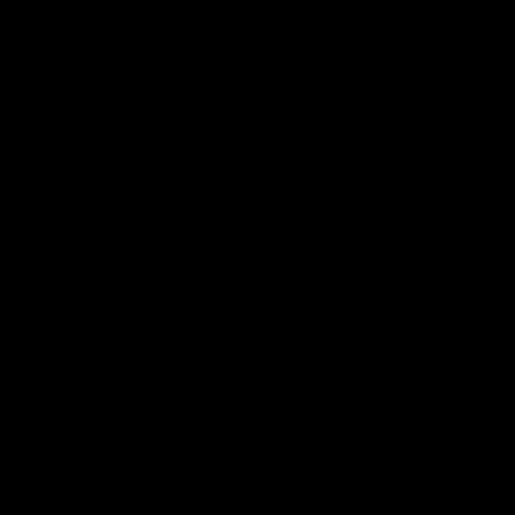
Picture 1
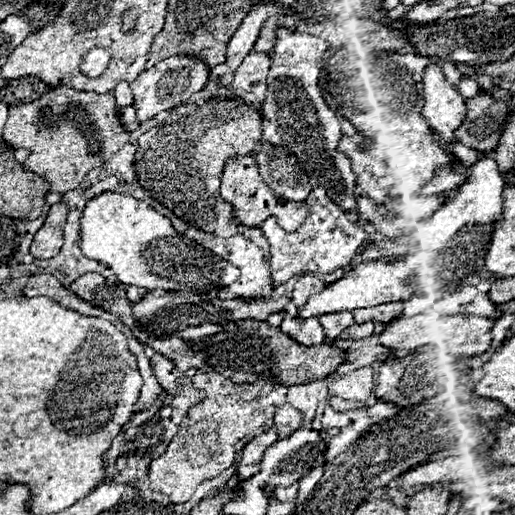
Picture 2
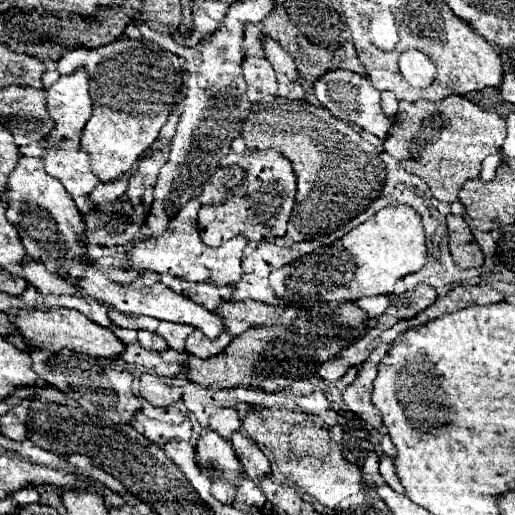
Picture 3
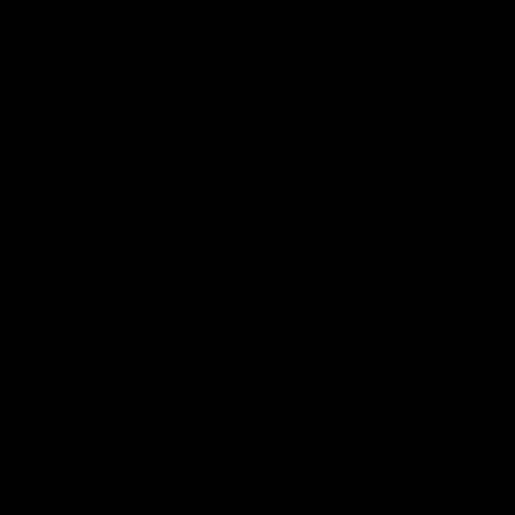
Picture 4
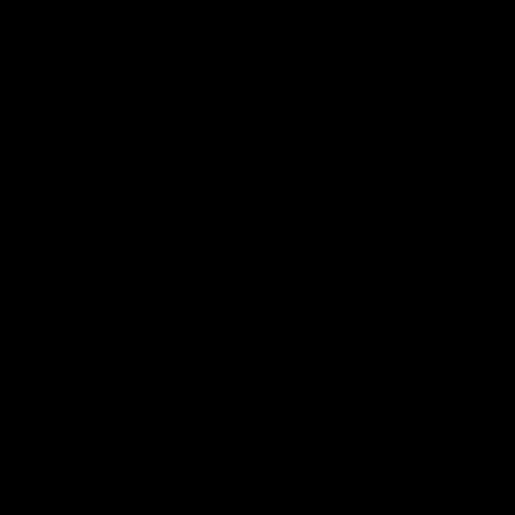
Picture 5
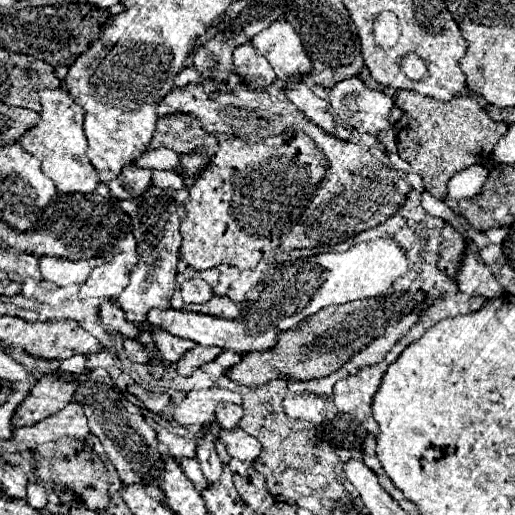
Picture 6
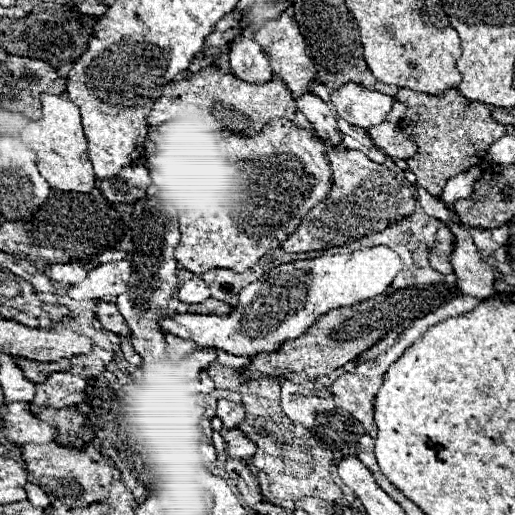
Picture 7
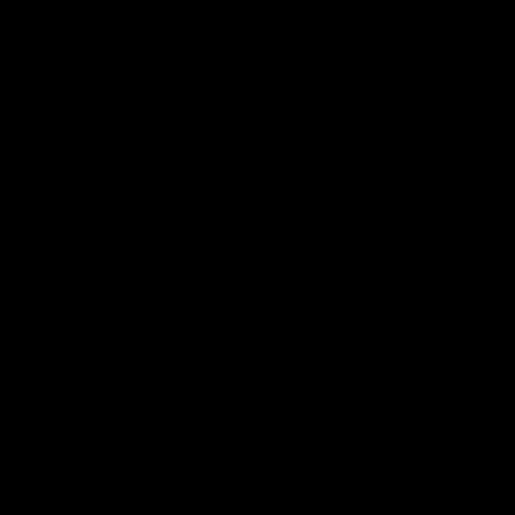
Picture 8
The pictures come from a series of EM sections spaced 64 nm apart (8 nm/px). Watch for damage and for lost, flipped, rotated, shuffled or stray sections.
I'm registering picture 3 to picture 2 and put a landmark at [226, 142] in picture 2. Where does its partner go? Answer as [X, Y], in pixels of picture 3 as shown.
[286, 149]

